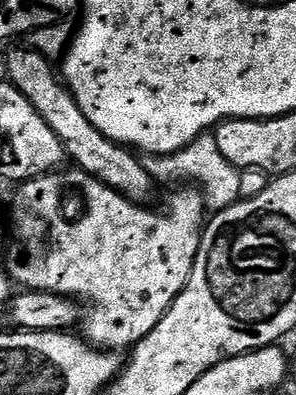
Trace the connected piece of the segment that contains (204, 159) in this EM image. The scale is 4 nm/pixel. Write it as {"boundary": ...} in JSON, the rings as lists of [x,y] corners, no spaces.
{"boundary":[[[215,135],[199,136],[197,140],[190,142],[190,146],[186,146],[174,154],[166,154],[165,156],[145,155],[143,162],[157,185],[172,184],[171,186],[195,186],[199,188],[204,193],[207,207],[213,213],[226,210],[241,199],[239,192],[241,169],[236,168],[230,162],[226,162],[222,150],[218,150]]]}

